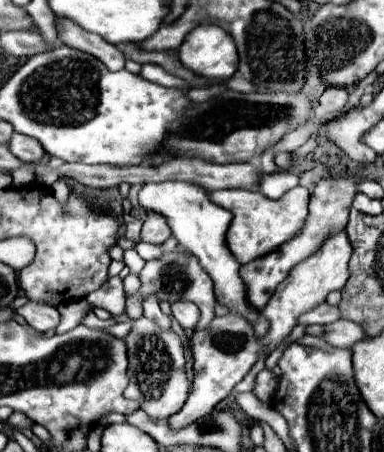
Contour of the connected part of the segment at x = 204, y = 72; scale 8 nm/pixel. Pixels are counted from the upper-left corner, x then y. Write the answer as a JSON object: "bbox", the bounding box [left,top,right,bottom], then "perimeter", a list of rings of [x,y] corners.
{"bbox":[180,25,238,79],"perimeter":[[[198,25],[182,41],[180,61],[202,77],[226,79],[238,69],[238,51],[232,35],[218,25]]]}

